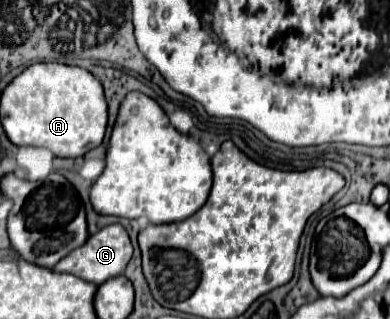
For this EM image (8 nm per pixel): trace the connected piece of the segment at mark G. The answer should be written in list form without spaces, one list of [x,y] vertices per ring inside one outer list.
[[[110,224],[110,226],[102,228],[100,232],[92,234],[82,248],[78,248],[78,250],[70,252],[66,258],[62,258],[54,266],[54,270],[58,270],[58,272],[70,272],[70,274],[74,274],[78,278],[84,278],[88,282],[102,284],[102,282],[106,282],[106,280],[110,280],[114,276],[124,274],[130,258],[132,258],[132,244],[130,244],[128,232],[124,230],[122,224]]]

